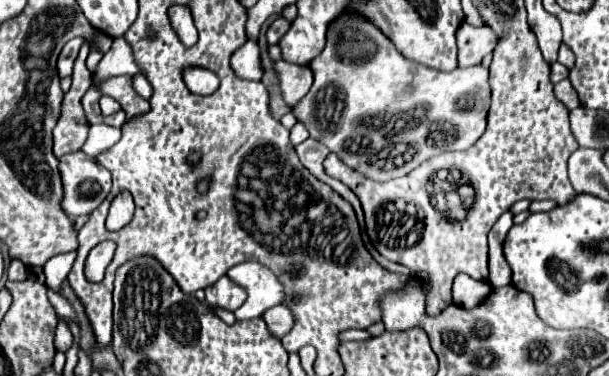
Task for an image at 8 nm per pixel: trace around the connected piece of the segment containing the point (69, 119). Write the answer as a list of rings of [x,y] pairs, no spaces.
[[[83,44],[73,68],[73,84],[63,98],[63,112],[53,128],[53,154],[61,158],[63,154],[77,152],[87,140],[89,122],[85,120],[85,110],[81,106],[81,98],[91,84],[91,72],[85,66],[89,54],[89,44]]]

